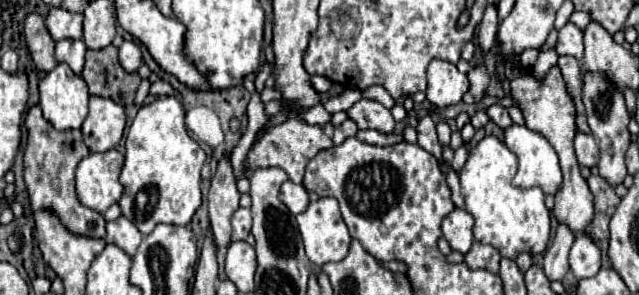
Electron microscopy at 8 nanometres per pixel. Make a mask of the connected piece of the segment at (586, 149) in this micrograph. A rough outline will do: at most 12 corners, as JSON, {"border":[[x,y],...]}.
{"border":[[578,132],[574,148],[580,166],[598,164],[598,146],[592,134]]}

